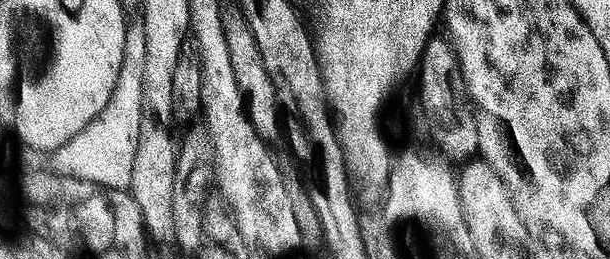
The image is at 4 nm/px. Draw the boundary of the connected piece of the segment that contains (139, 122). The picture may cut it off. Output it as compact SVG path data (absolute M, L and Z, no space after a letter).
M141 25L130 26L125 32L125 53L123 55L123 65L116 89L108 105L101 110L100 115L87 125L64 147L58 147L52 152L52 170L62 171L64 175L74 175L76 179L86 179L92 183L104 183L111 187L128 188L133 181L133 170L136 165L138 151L138 140L142 136L145 125L145 87L144 75L146 65L146 35Z

